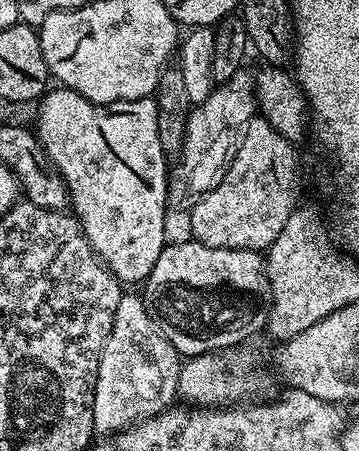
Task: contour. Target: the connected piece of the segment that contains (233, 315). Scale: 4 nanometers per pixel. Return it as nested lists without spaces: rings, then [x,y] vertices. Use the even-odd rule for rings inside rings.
[[[192,238],[181,240],[178,244],[173,242],[166,243],[164,250],[159,254],[159,262],[155,262],[151,274],[143,281],[143,299],[147,306],[147,314],[151,316],[151,322],[155,322],[155,326],[165,335],[167,342],[171,342],[171,346],[175,346],[175,350],[180,352],[182,357],[201,356],[205,352],[219,352],[222,350],[233,350],[244,342],[248,336],[253,336],[257,331],[264,329],[269,322],[269,308],[273,304],[271,298],[271,288],[269,279],[265,273],[265,257],[260,252],[252,252],[251,250],[231,250],[230,248],[216,248],[215,246],[207,246],[200,244],[199,241]]]

